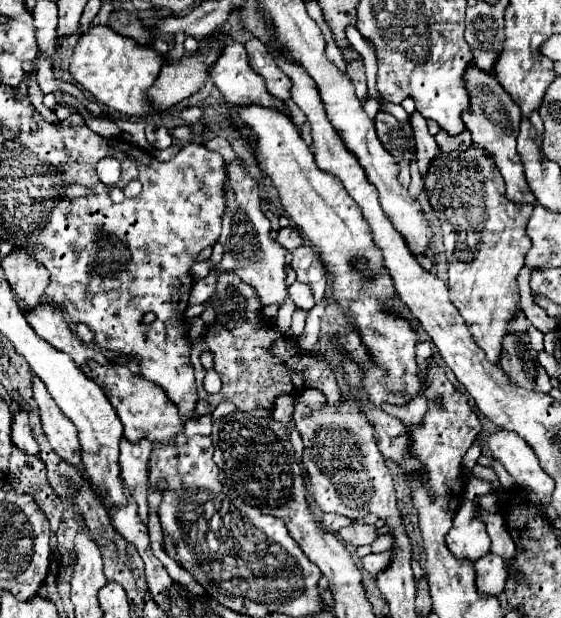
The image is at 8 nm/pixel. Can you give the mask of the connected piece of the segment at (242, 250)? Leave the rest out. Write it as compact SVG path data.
M235 159L229 165L229 183L225 185L225 199L227 199L227 209L223 213L223 231L221 231L221 245L225 247L223 259L219 261L217 267L209 271L207 277L197 279L193 285L193 293L188 299L188 306L205 303L217 285L217 277L221 273L235 273L243 283L251 285L261 299L263 305L279 305L285 295L287 295L287 285L285 285L285 255L287 251L269 237L271 223L269 219L261 213L259 203L261 197L257 193L257 185L243 167L241 159Z

